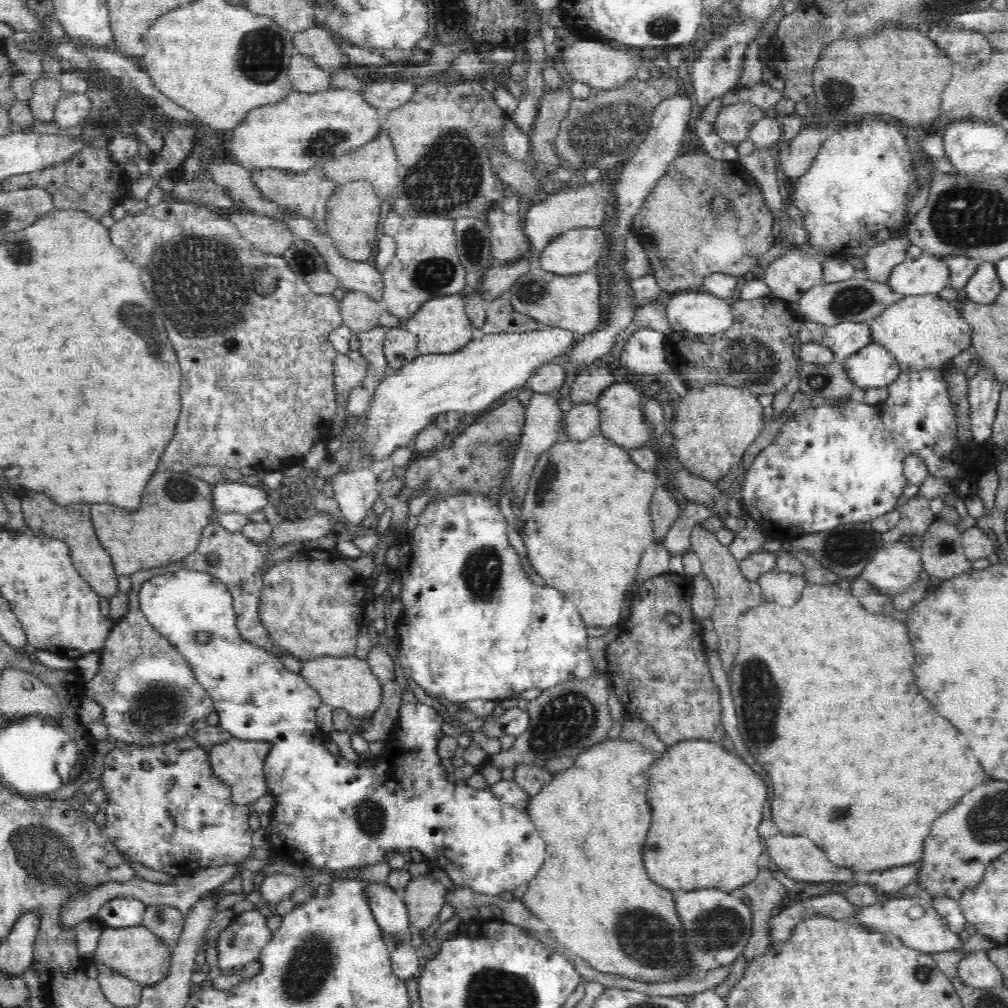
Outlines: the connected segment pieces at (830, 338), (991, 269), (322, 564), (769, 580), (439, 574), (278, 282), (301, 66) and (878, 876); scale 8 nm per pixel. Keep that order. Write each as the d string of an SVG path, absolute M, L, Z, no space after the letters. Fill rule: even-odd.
M842 321L840 324L827 326L819 342L835 354L836 362L844 362L851 354L868 346L872 340L868 322Z
M982 262L964 289L966 297L972 302L992 304L1004 289L998 278L996 263Z
M320 549L301 550L291 557L276 563L263 574L263 589L260 594L259 619L267 628L273 644L291 653L300 661L312 660L322 656L352 656L357 646L358 632L364 628L364 609L366 605L363 594L338 594L344 584L356 580L356 573L348 567L343 558L335 552Z
M774 570L761 575L757 583L762 587L764 601L792 606L792 602L796 604L800 599L808 582L804 576Z
M460 492L458 496L447 496L442 500L430 501L426 509L412 521L412 525L399 542L399 563L395 571L401 584L400 599L404 605L404 611L396 627L396 638L400 642L396 663L406 676L412 678L432 697L453 703L463 703L477 698L501 701L518 696L528 688L539 688L543 691L566 681L585 681L595 670L588 653L586 625L576 606L556 588L532 583L532 579L522 568L518 554L508 542L507 530L507 520L495 500L470 492Z
M167 197L160 204L149 206L143 211L128 213L110 226L109 235L112 236L112 242L118 248L122 248L124 254L134 264L138 264L142 268L144 288L154 304L154 310L164 320L164 326L168 330L168 338L174 344L174 350L178 354L180 368L182 368L182 388L180 388L182 412L180 412L174 440L168 444L168 448L162 456L162 464L170 471L186 472L194 466L220 466L238 471L249 466L256 470L260 468L260 470L284 472L284 470L300 464L316 442L329 436L331 418L338 408L336 391L334 390L334 360L338 356L338 351L332 346L329 336L332 330L343 324L340 301L332 294L315 294L308 284L288 267L283 256L257 250L237 231L235 224L229 218L222 218L216 213L216 209L210 209L204 205L176 199L171 200ZM256 270L260 270L260 294L254 292Z
M294 54L288 70L295 92L313 93L329 88L331 72L320 69L309 57Z
M913 863L869 872L868 885L878 894L892 894L916 881L918 871L919 863Z

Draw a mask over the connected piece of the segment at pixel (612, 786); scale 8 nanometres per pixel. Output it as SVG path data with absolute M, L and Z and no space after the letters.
M618 738L614 741L605 741L584 750L580 756L575 757L574 764L568 770L556 773L554 778L538 792L531 796L526 812L530 815L539 835L544 839L545 861L536 873L536 876L528 882L528 889L520 900L528 907L528 910L546 923L553 940L565 946L568 952L580 956L593 970L604 974L615 974L624 978L642 983L666 983L682 979L691 970L691 961L687 958L687 947L684 938L682 921L676 913L675 893L668 889L656 886L644 868L642 850L644 840L650 828L650 806L647 801L648 773L652 763L658 759L658 755L649 748L644 749L642 745L634 741L622 741Z

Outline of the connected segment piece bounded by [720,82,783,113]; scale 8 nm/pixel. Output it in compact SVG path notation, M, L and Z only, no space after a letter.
M762 82L755 84L751 88L736 88L734 91L726 93L721 98L720 106L736 104L736 102L751 102L752 104L758 105L763 111L769 113L782 97L783 93Z

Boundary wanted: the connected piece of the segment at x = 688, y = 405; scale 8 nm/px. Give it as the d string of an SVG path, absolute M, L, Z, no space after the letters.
M710 383L700 389L690 389L683 397L676 399L669 421L673 433L673 446L677 453L676 460L680 461L686 471L706 481L716 482L726 477L733 466L741 462L747 448L757 441L765 427L762 409L758 396L753 395L745 388Z

